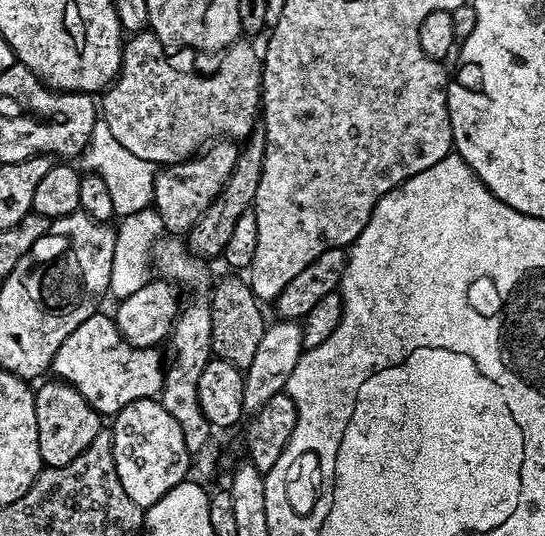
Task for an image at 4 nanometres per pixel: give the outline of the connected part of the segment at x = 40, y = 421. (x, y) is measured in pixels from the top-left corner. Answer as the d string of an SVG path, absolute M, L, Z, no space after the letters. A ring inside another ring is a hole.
M43 382L34 392L36 405L36 429L40 433L40 457L48 467L63 467L92 445L98 431L103 430L104 419L84 401L82 394L69 383Z

